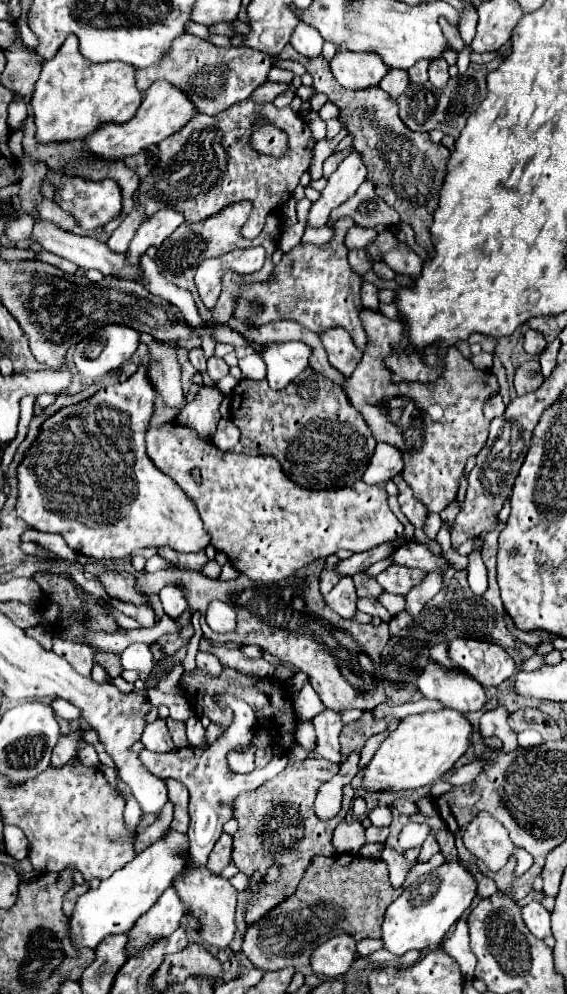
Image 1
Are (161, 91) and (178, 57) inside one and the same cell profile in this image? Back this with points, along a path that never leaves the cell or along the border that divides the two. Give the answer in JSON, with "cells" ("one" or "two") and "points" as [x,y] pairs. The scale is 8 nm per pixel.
{"cells":"two","points":[[143,94],[157,80],[164,80],[169,84],[173,84],[175,88],[178,88],[187,96],[196,112]]}

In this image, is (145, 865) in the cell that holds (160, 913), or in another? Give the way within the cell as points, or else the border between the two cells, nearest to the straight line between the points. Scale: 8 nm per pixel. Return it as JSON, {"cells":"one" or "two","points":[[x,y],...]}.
{"cells":"two","points":[[127,934],[132,931],[137,920],[153,907],[153,904],[163,895],[163,892],[166,892],[167,888],[172,887]]}

